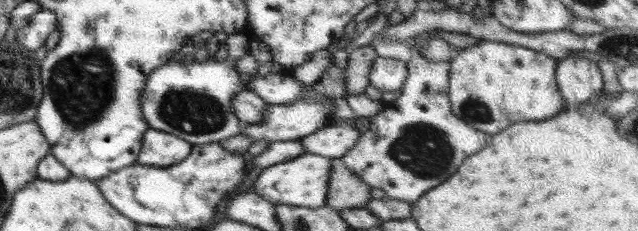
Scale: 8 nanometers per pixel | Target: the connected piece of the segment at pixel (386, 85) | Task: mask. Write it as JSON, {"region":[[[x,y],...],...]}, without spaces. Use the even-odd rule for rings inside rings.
{"region":[[[377,56],[370,66],[370,85],[380,91],[393,92],[405,86],[408,75],[406,62]]]}

